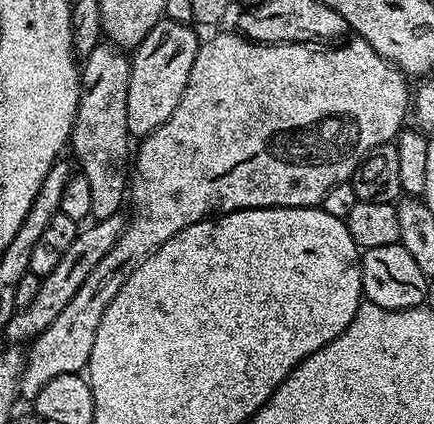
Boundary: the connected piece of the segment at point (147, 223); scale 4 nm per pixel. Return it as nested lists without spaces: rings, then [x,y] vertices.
[[[241,33],[218,34],[215,38],[210,38],[201,43],[196,52],[196,60],[192,60],[192,72],[188,72],[188,84],[184,88],[184,96],[180,96],[180,104],[176,104],[176,112],[160,128],[156,128],[151,134],[137,143],[136,153],[132,158],[132,185],[128,190],[128,198],[132,203],[134,201],[134,218],[132,217],[126,223],[126,230],[116,240],[112,252],[88,272],[88,280],[76,288],[76,296],[68,300],[64,312],[44,328],[44,332],[29,345],[25,351],[26,367],[22,369],[22,385],[20,394],[23,399],[32,400],[48,384],[48,380],[56,380],[56,376],[65,374],[82,374],[89,367],[90,357],[92,356],[92,344],[96,341],[96,328],[100,328],[100,320],[104,320],[104,312],[108,312],[108,304],[116,300],[116,292],[124,288],[128,276],[132,276],[134,269],[140,265],[149,254],[155,254],[162,245],[176,232],[184,232],[197,222],[205,222],[211,216],[221,216],[230,214],[234,210],[255,210],[256,208],[268,208],[269,206],[318,206],[322,201],[324,192],[341,182],[349,182],[353,179],[354,170],[364,160],[364,156],[372,148],[376,148],[385,142],[394,142],[397,139],[398,131],[403,129],[402,122],[408,118],[408,107],[412,102],[411,87],[406,87],[408,82],[407,75],[403,74],[394,63],[390,62],[372,44],[368,44],[364,39],[354,36],[333,48],[315,48],[310,44],[300,42],[253,42],[251,38],[242,37]]]

